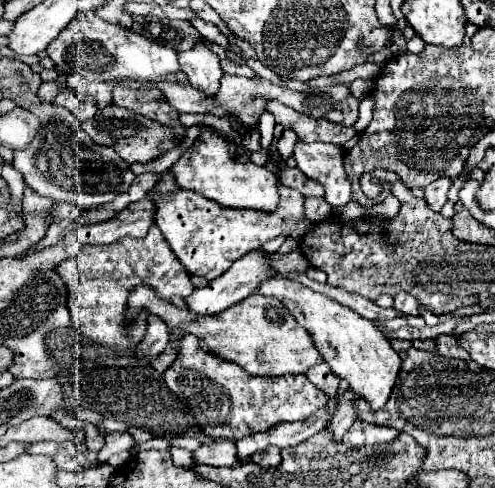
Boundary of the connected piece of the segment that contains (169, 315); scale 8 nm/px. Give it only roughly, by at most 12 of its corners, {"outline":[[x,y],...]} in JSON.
{"outline":[[253,293],[203,317],[129,295],[169,329],[251,375],[305,373],[321,363],[313,337],[279,303]]}

